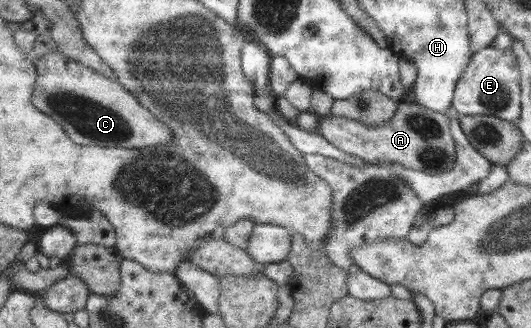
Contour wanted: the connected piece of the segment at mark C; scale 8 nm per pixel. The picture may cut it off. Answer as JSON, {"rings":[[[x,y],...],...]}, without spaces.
{"rings":[[[56,50],[34,57],[36,81],[32,91],[32,104],[60,124],[72,142],[84,146],[96,145],[107,148],[144,148],[168,146],[176,135],[164,122],[160,122],[148,108],[140,105],[136,97],[96,70],[78,64]]]}

